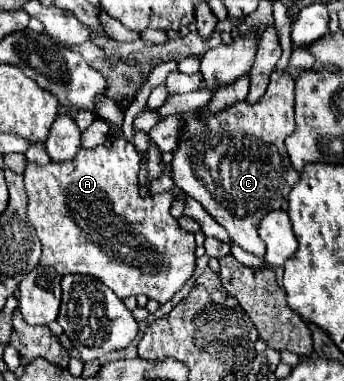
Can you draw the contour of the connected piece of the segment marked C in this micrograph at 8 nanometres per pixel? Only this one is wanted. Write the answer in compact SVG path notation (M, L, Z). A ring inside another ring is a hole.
M274 70L270 76L270 86L266 96L250 106L246 102L234 104L232 108L218 112L216 116L204 116L204 120L194 120L194 112L184 114L188 124L184 128L184 140L180 140L174 152L172 170L174 184L180 186L190 198L198 200L212 218L216 218L230 234L230 238L246 252L264 258L264 242L258 236L258 224L270 210L278 210L290 188L296 184L300 174L292 168L288 152L284 148L286 136L294 132L294 80L286 72Z

